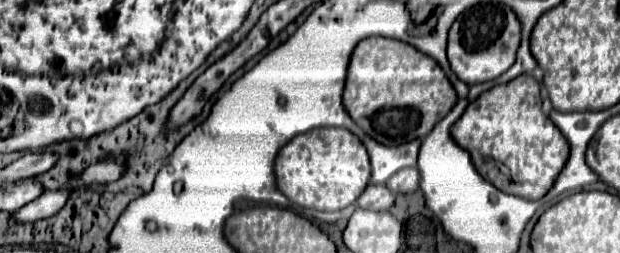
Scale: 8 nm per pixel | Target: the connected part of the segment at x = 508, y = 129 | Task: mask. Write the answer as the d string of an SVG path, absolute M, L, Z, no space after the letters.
M523 74L523 76L513 78L507 84L493 86L491 90L483 92L475 102L471 102L467 110L463 112L463 116L451 128L453 140L471 154L473 166L485 180L489 180L495 188L507 194L521 196L527 200L543 198L555 184L559 172L565 168L565 162L569 158L569 144L565 142L563 134L555 128L549 116L541 112L539 90L541 88L531 74Z

